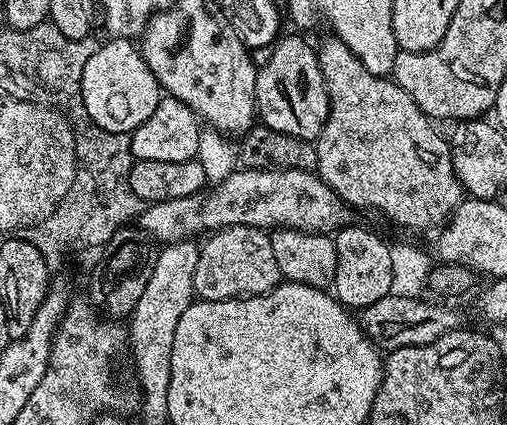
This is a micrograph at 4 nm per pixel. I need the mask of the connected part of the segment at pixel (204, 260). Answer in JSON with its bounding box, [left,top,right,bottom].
[193,227,281,300]

